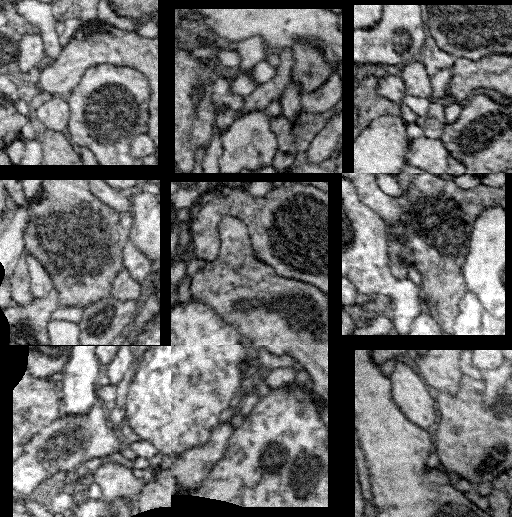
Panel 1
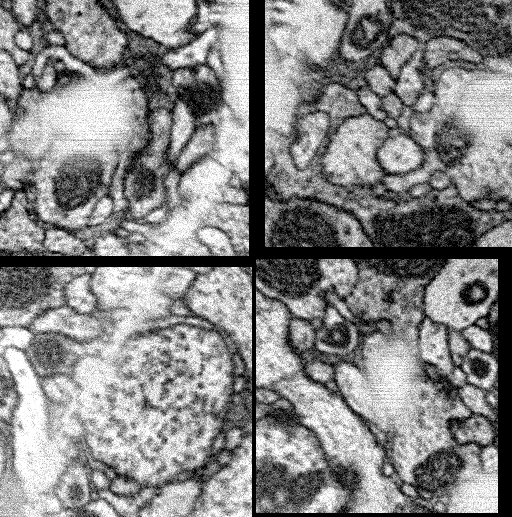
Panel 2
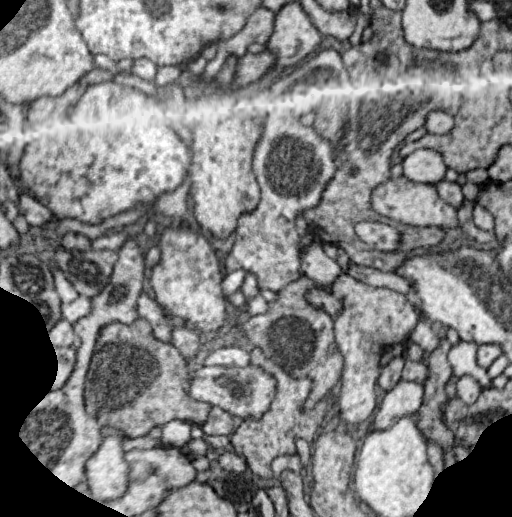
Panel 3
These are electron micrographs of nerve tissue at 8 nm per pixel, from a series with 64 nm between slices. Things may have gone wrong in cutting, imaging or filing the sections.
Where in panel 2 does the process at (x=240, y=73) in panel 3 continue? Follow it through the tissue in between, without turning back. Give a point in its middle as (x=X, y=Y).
(x=319, y=372)

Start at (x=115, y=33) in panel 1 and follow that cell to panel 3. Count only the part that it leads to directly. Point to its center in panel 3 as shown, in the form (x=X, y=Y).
(x=257, y=442)

